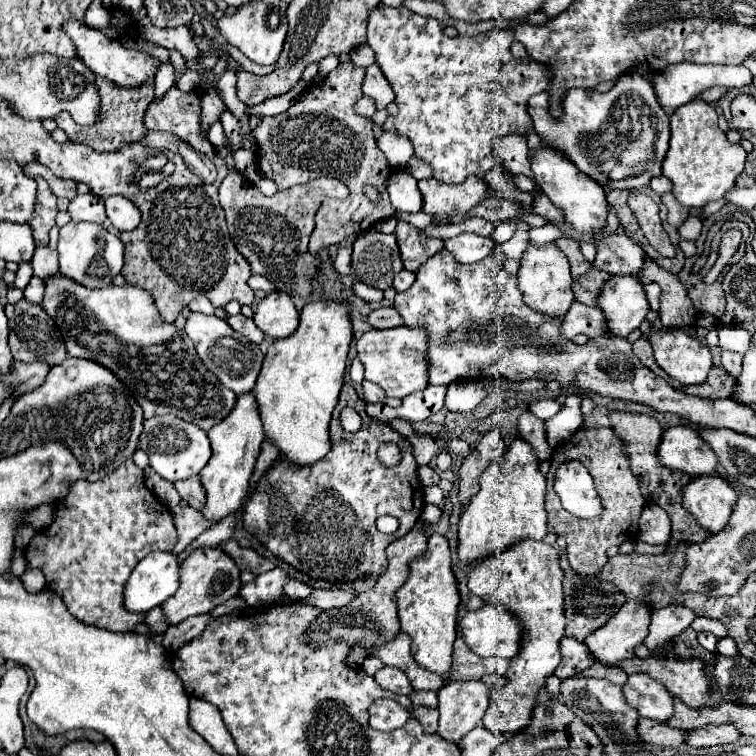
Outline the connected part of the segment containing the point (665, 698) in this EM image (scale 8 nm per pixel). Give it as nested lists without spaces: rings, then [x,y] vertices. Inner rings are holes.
[[[642,672],[630,674],[622,686],[626,702],[638,710],[640,716],[666,722],[672,716],[672,696],[666,686]]]

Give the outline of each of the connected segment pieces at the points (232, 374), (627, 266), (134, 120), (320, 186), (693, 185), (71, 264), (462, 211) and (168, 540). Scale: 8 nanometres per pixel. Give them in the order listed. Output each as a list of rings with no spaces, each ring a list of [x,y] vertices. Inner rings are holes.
[[[192,312],[186,320],[186,334],[194,342],[200,360],[206,364],[206,368],[210,368],[210,372],[214,372],[220,378],[220,382],[226,388],[234,390],[236,394],[242,394],[254,388],[258,374],[262,370],[264,354],[258,350],[256,344],[246,340],[246,336],[238,336],[238,332],[234,332],[230,324],[226,324],[226,320],[218,316],[206,316],[200,312]]]
[[[612,234],[596,246],[594,266],[608,274],[638,274],[644,268],[642,248],[626,234]]]
[[[98,76],[96,78],[96,88],[98,88],[98,96],[102,100],[102,112],[98,114],[98,120],[92,126],[76,124],[70,118],[68,112],[60,112],[56,116],[56,124],[68,134],[68,140],[88,144],[88,146],[92,146],[94,150],[100,150],[100,152],[118,150],[120,146],[132,144],[132,142],[146,144],[146,128],[138,122],[144,122],[144,118],[142,118],[144,110],[146,110],[148,102],[152,102],[152,98],[154,98],[154,76],[150,76],[150,80],[146,84],[142,84],[142,88],[118,88],[116,84],[110,84],[108,80],[102,80]],[[108,120],[110,120],[110,128],[108,128]]]
[[[228,172],[220,184],[220,204],[226,212],[228,232],[236,248],[246,256],[252,266],[252,274],[264,274],[274,284],[276,290],[290,294],[310,294],[310,280],[320,264],[318,256],[308,252],[308,240],[314,230],[314,214],[318,204],[326,198],[346,198],[348,188],[336,178],[318,178],[304,186],[294,186],[274,196],[264,196],[258,188],[246,180],[240,172]]]
[[[692,100],[678,108],[670,116],[670,150],[662,164],[662,174],[672,180],[672,194],[680,204],[700,208],[712,200],[720,200],[744,170],[746,150],[740,144],[732,144],[718,128],[718,114],[712,104],[704,100]]]
[[[68,222],[60,228],[58,238],[60,272],[82,286],[102,288],[112,284],[112,278],[120,274],[124,266],[124,244],[118,236],[112,236],[102,224],[96,222]]]
[[[468,176],[462,184],[446,184],[446,182],[440,182],[436,178],[428,178],[428,180],[420,180],[418,182],[418,188],[422,192],[422,200],[424,200],[424,206],[422,206],[422,212],[434,216],[434,220],[438,224],[458,224],[458,222],[464,222],[470,218],[470,210],[478,204],[482,204],[484,200],[488,200],[488,184],[484,180],[478,180],[478,176]]]
[[[128,458],[118,470],[98,482],[78,480],[72,484],[66,500],[56,504],[54,524],[30,540],[26,548],[26,560],[28,568],[40,568],[44,572],[48,588],[62,596],[68,612],[74,618],[112,632],[132,632],[134,626],[144,622],[146,616],[134,616],[134,612],[126,612],[126,608],[122,608],[122,588],[126,586],[126,576],[130,576],[134,564],[138,564],[142,556],[154,550],[172,550],[176,542],[178,534],[172,522],[172,514],[146,488],[144,472],[134,464],[132,458]]]

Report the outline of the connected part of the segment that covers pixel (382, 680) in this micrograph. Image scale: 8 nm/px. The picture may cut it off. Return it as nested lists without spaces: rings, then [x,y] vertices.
[[[384,666],[384,668],[382,668],[374,678],[376,678],[376,682],[378,682],[382,688],[386,688],[386,690],[390,690],[390,692],[404,694],[404,696],[408,696],[408,694],[414,692],[412,684],[408,682],[406,674],[404,674],[400,668]]]

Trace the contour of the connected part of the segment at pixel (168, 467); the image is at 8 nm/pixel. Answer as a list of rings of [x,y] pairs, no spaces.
[[[154,416],[154,418],[146,420],[138,446],[148,454],[150,466],[162,478],[166,478],[170,482],[186,480],[190,476],[200,474],[200,470],[208,464],[208,460],[212,456],[208,434],[202,428],[198,428],[196,424],[190,424],[182,418],[172,418],[172,416]]]

